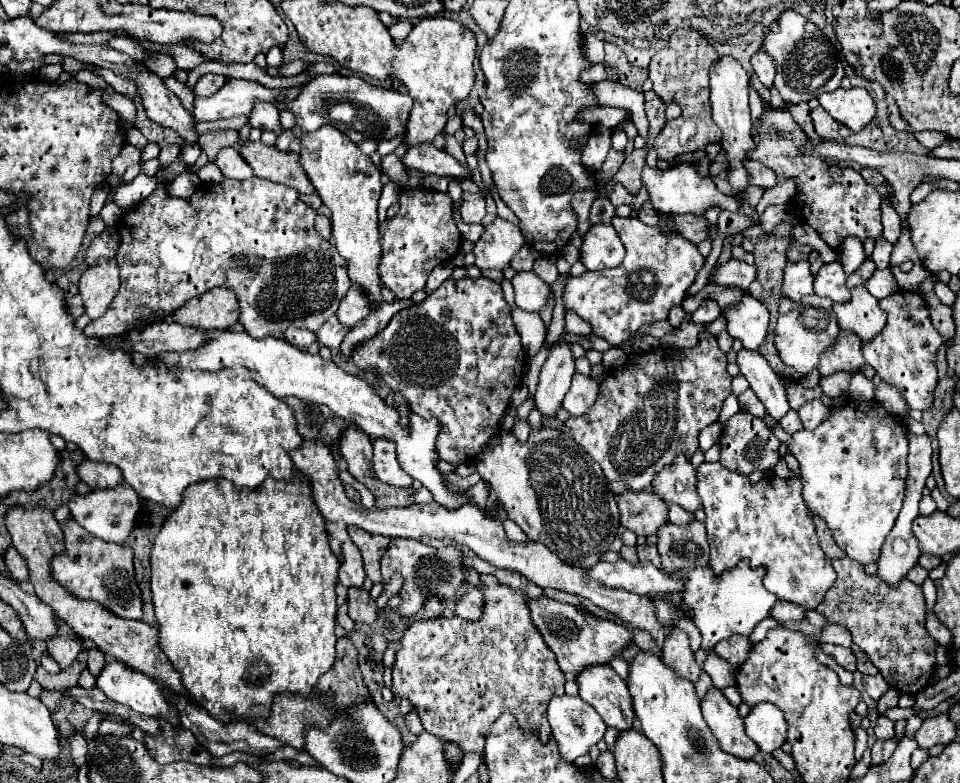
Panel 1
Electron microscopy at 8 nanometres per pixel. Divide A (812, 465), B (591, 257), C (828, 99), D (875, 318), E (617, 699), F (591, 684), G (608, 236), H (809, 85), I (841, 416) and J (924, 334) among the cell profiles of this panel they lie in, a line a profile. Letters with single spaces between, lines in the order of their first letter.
A I
B G
C
D
E F
H
J

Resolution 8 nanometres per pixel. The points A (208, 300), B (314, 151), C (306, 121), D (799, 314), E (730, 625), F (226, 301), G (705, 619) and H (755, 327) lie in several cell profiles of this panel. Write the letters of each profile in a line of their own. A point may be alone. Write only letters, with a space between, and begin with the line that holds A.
A F
B
C
D
E G
H

